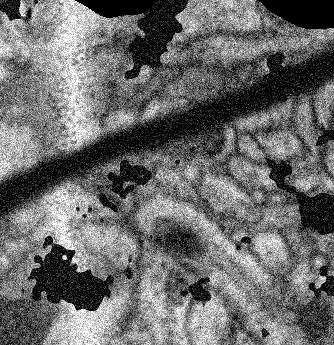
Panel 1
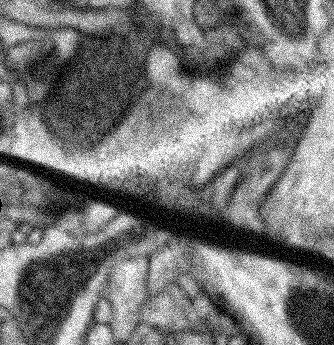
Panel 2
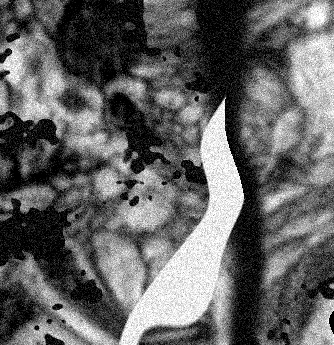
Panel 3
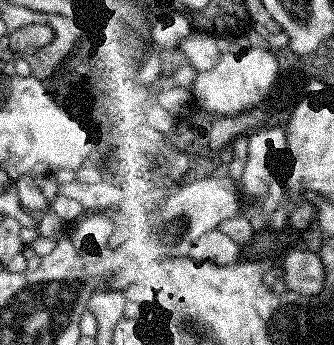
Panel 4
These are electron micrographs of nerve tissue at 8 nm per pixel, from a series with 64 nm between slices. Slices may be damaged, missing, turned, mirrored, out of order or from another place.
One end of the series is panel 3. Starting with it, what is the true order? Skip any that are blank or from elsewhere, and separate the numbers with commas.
3, 4, 2, 1

